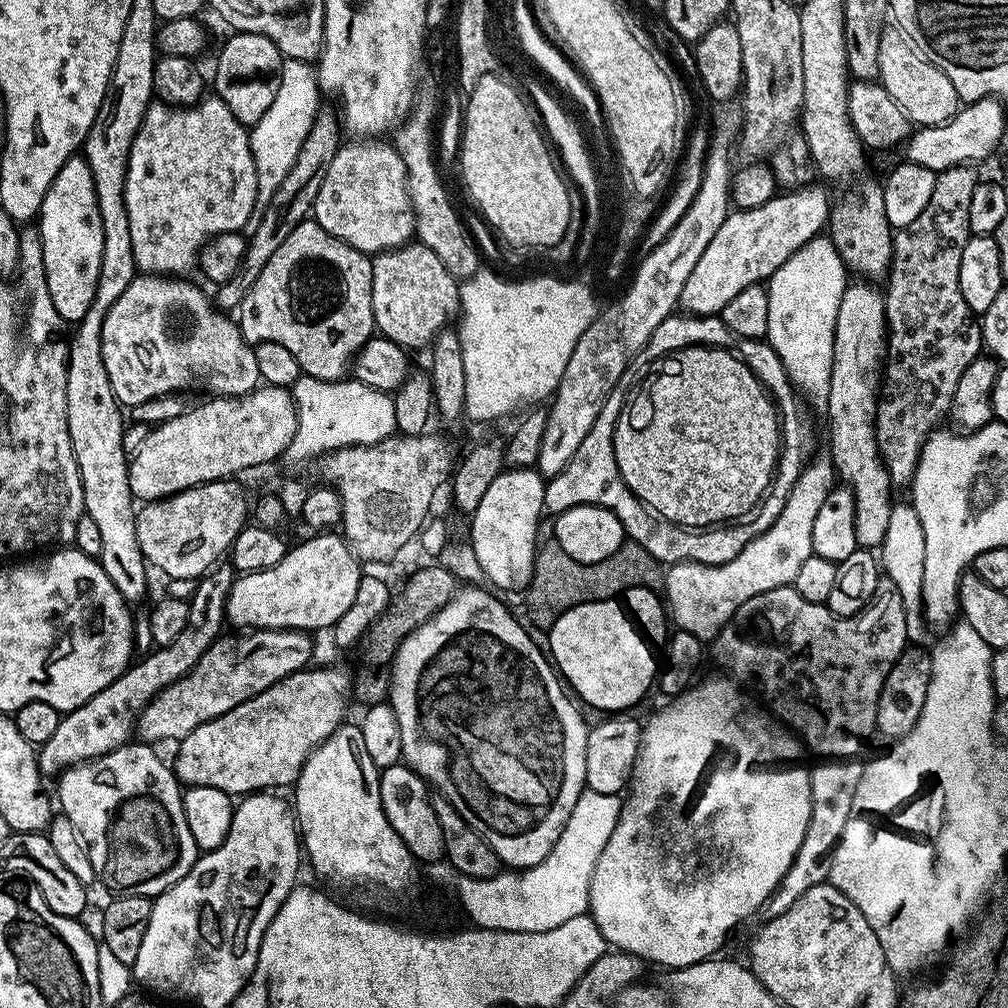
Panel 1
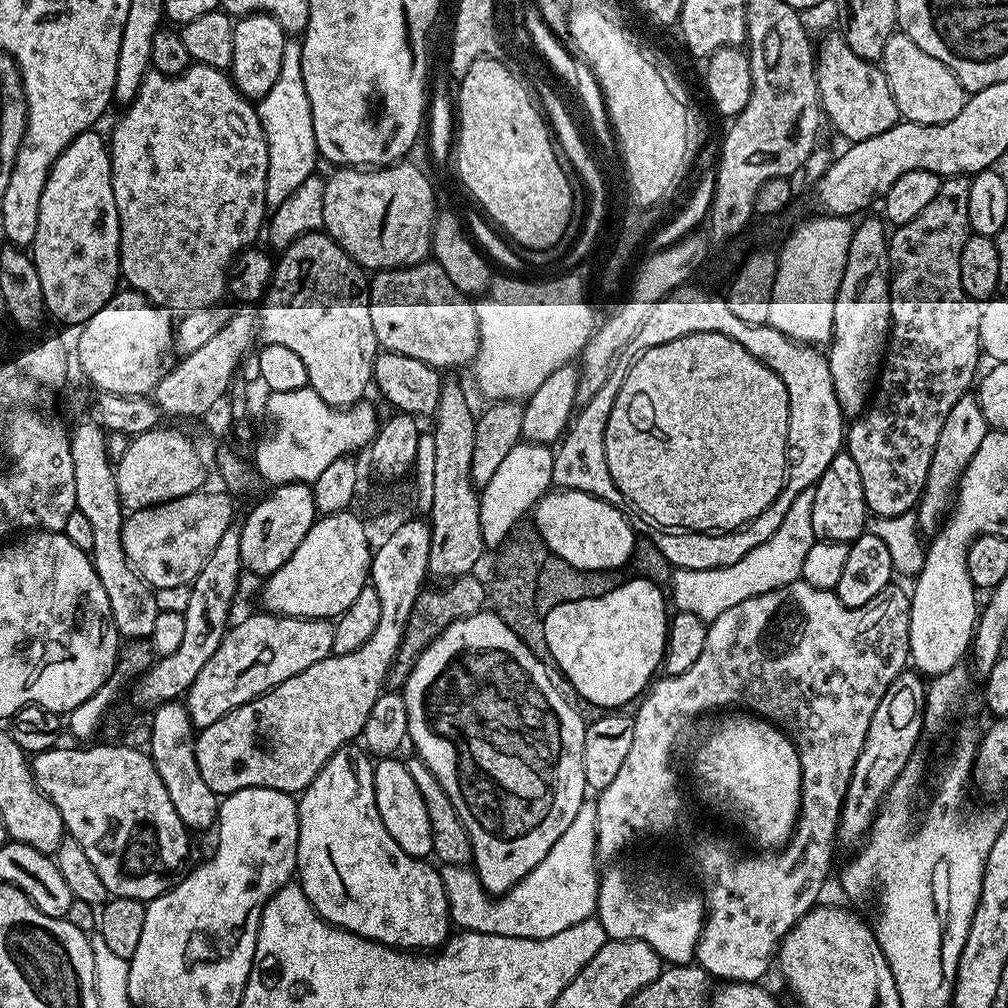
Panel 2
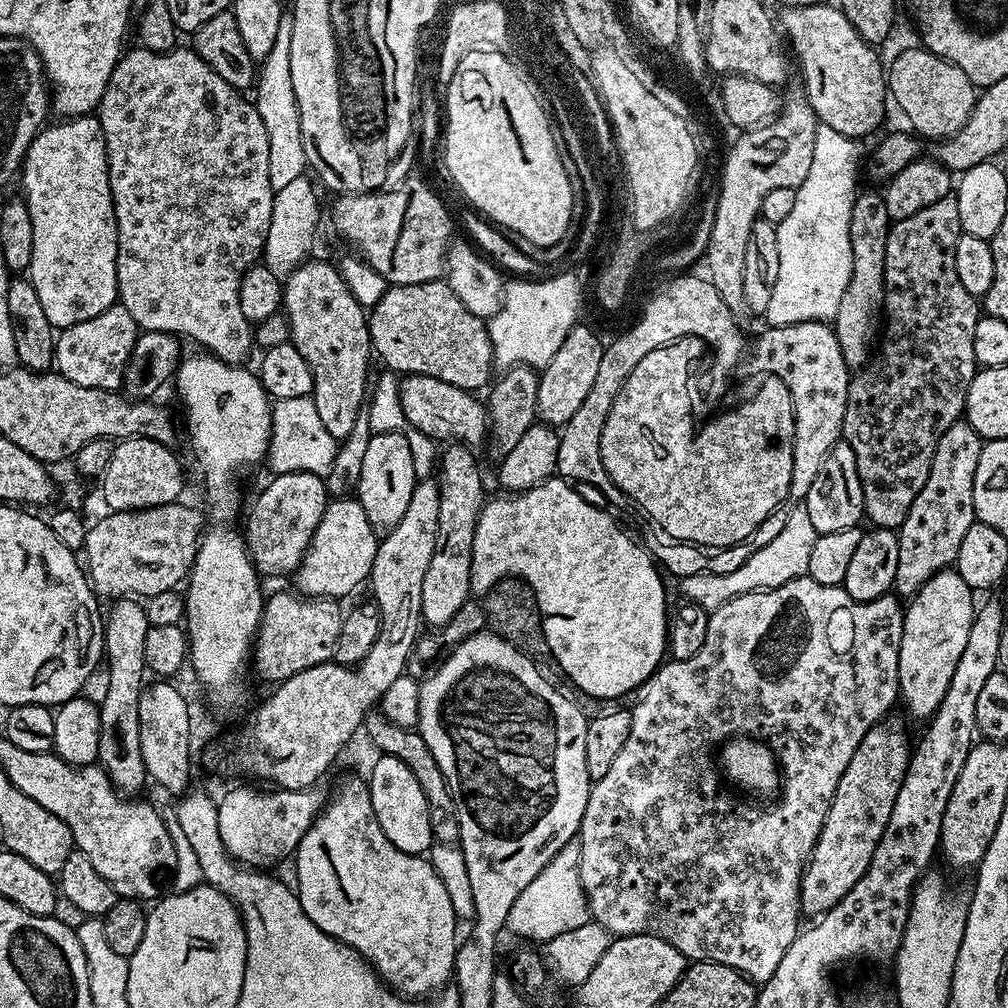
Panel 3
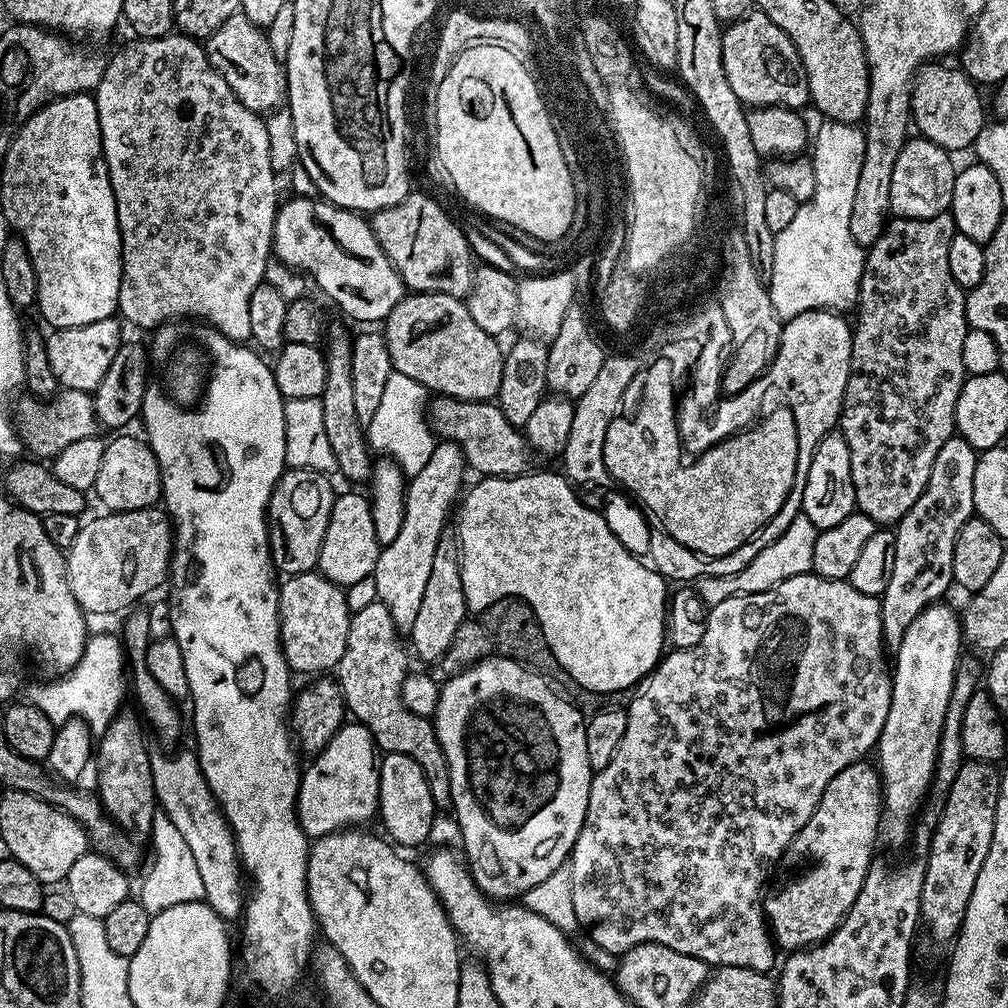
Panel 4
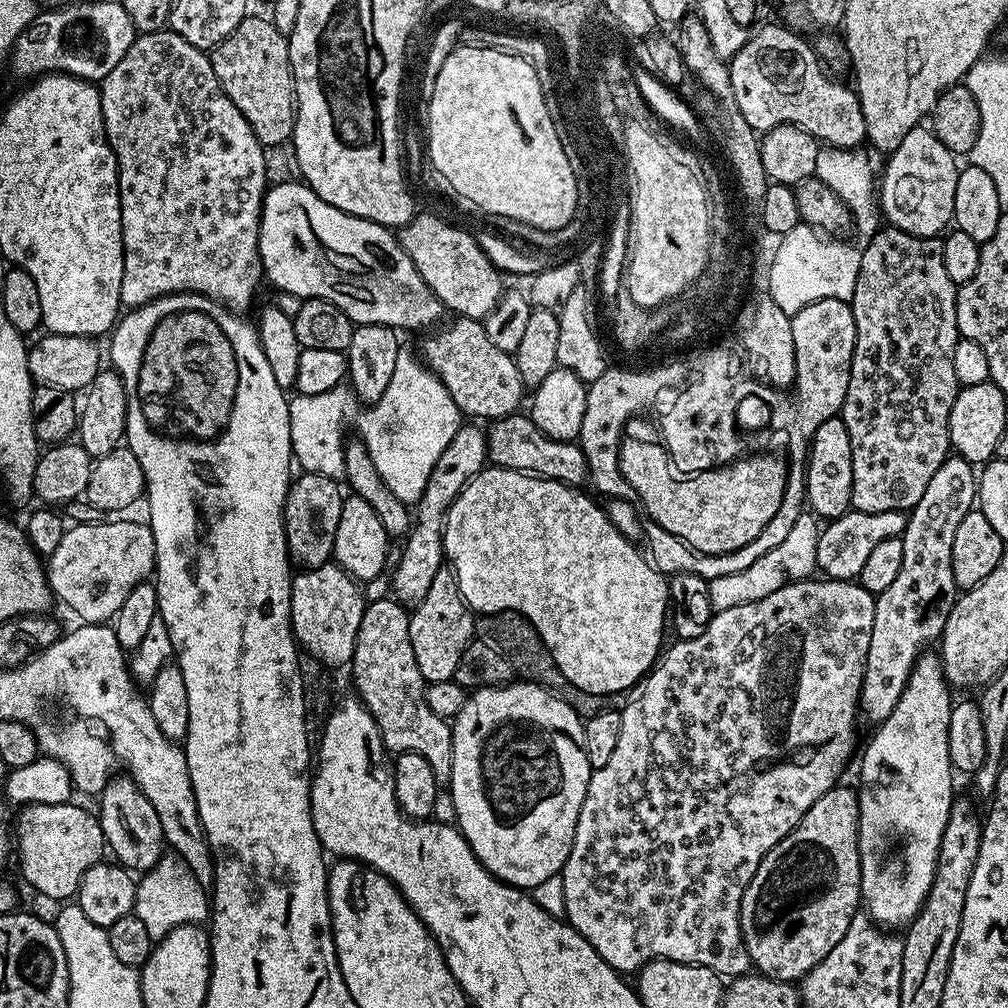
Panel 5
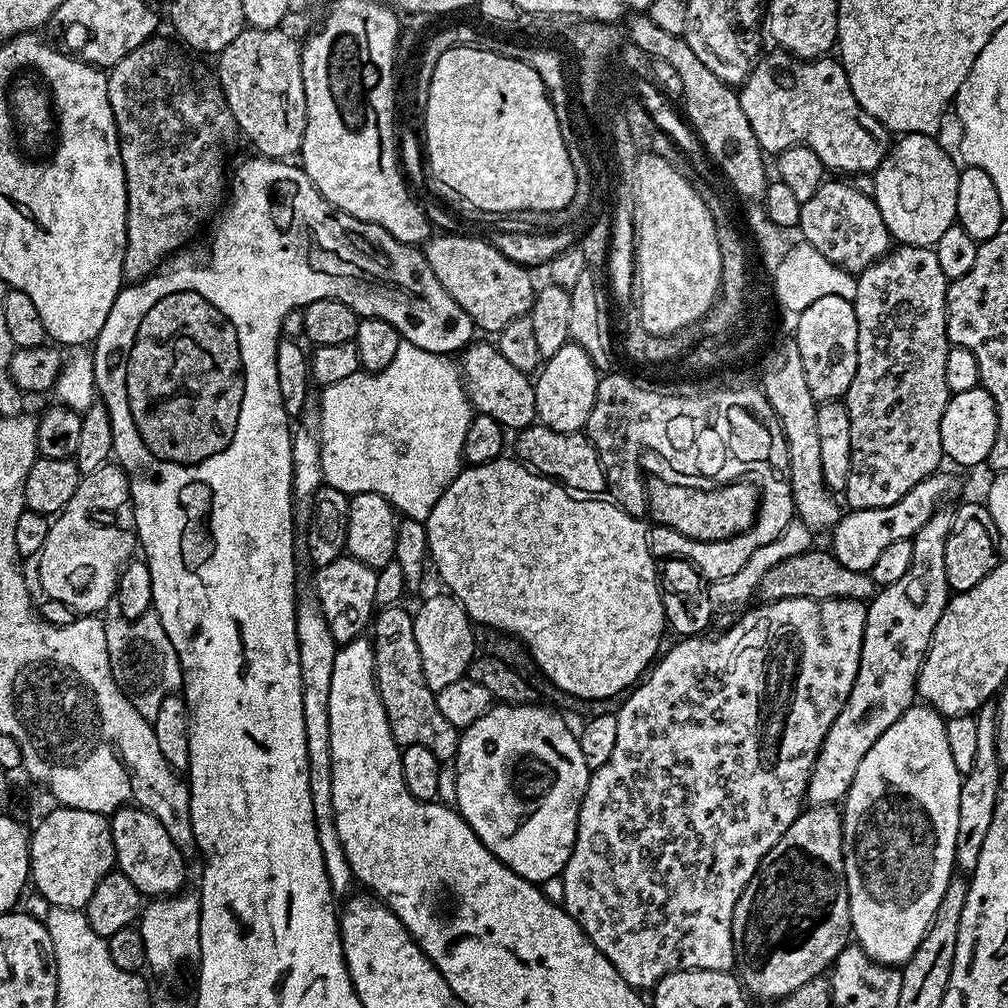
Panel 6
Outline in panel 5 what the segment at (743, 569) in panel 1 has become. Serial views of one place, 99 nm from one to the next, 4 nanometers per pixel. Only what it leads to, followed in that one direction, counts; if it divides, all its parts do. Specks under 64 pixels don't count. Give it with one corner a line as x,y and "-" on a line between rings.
811,511
800,513
798,522
786,534
786,539
774,546
774,550
766,550
758,562
746,566
746,570
734,574
726,574
708,581
710,602
713,613
730,610
730,606
742,606
746,602
754,602
758,598
766,598
766,594
774,594
774,590
782,590
782,586
792,584
795,580
809,579
817,571
818,538
822,524

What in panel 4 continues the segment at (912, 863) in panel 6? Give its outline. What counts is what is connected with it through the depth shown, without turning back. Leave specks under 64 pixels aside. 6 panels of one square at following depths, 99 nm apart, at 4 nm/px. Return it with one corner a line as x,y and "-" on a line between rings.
937,602
910,622
910,630
906,630
900,647
895,649
890,714
886,714
886,726
882,726
880,742
874,752
882,789
880,834
883,843
905,845
909,841
914,817
921,811
920,803
924,795
929,795
956,667
962,657
960,648
961,617
948,602

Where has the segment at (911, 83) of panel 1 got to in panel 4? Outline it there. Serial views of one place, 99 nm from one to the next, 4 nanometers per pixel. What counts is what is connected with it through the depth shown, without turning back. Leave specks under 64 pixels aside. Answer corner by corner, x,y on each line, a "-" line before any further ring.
944,62
922,64
912,78
911,123
923,139
942,146
949,154
957,154
963,148
971,149
986,127
984,100
975,80
959,67
947,68

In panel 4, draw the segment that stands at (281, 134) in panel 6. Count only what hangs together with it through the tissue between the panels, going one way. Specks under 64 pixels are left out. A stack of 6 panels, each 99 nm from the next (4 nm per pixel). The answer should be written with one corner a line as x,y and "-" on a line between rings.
243,12
230,14
214,34
206,37
202,44
204,53
208,56
210,66
226,78
226,86
234,90
238,102
250,110
261,114
271,113
285,103
288,90
288,78
285,65
281,57
270,50
270,42
265,29
254,26
250,18
246,18

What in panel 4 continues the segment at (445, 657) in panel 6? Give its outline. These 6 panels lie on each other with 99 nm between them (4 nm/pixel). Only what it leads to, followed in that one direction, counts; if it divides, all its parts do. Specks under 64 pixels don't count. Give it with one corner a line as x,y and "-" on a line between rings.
446,530
442,538
438,538
438,550
434,550
434,563
430,566
430,579
422,594
422,607
418,609
418,618
410,633
410,648
414,656
416,651
420,660
435,662
442,659
448,652
450,642
454,642
454,634
458,634
458,626
464,624
468,615
468,603
462,590
460,542
455,531

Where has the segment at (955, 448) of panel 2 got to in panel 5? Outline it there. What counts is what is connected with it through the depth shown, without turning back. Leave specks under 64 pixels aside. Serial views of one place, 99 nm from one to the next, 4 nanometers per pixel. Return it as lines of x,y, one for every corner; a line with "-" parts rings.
955,454
934,470
934,478
930,478
930,486
926,486
926,494
907,513
908,525
902,537
902,567
898,569
898,578
886,586
886,590
876,596
874,606
874,626
870,630
870,650
866,654
866,670
862,678
860,691
859,715
864,716
878,726
898,706
898,698
902,698
902,690
906,690
908,679
912,673
912,665
917,656
929,647
931,642
939,641
944,632
946,618
950,618
950,610
956,605
958,589
954,582
952,569
952,551
954,550
954,530
958,530
958,522
973,511
978,500
978,476
973,465

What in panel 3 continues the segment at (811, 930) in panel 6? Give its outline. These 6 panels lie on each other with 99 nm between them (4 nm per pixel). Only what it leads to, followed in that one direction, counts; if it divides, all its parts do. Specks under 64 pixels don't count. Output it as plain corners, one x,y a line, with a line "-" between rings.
896,714
874,725
858,742
858,750
854,750
854,758
850,758
850,766
842,770
842,778
838,778
838,790
834,790
834,798
830,802
830,810
822,822
822,830
818,834
818,842
810,854
808,864
804,868
804,876
800,880
800,910
805,917
819,918
828,912
847,894
850,886
866,874
870,866
870,858
874,858
874,850
878,850
878,842
882,838
882,830
886,830
886,822
890,822
890,814
894,810
894,798
898,798
898,790
904,781
908,769
910,740
902,721

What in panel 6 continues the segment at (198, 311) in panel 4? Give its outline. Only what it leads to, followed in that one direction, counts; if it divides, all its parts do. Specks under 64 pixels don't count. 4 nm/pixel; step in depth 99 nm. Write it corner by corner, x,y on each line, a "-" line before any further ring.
153,38
138,46
126,54
126,58
112,65
108,72
110,110
120,135
128,199
124,251
124,279
128,282
139,282
152,275
169,257
179,253
185,247
183,244
212,215
217,215
226,200
224,155
228,147
238,140
234,114
230,114
219,83
211,75
204,76
202,69
195,68
184,57
185,49
179,43
171,44
168,40
160,39

